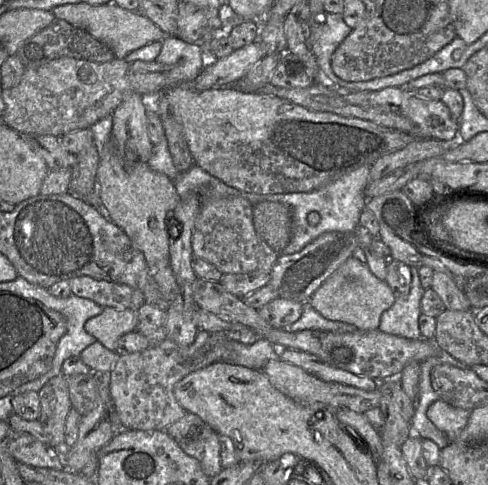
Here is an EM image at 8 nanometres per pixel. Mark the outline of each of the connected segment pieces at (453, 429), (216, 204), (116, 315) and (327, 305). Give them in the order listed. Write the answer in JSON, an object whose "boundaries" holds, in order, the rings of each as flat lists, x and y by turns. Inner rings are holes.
{"boundaries":[[[438,399,427,409,427,417,445,435,449,443,455,442,465,428,471,410,454,407]],[[244,197,201,200,192,235,194,257,213,264,223,274,271,273,279,254,262,240,253,224,253,205]],[[105,307,102,312,85,322,85,330,111,351,116,351,118,340,137,329,136,310]],[[352,255,322,283,308,303,326,319,352,324,360,331,371,331,379,329,382,313,395,300,387,282,377,278,365,262]]]}

